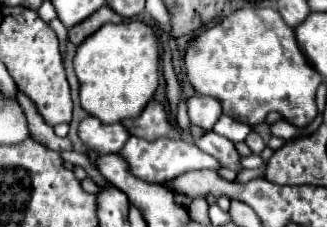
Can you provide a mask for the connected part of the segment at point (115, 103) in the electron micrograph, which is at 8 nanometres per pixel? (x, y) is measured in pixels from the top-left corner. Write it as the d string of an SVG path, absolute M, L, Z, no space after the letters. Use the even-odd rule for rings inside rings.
M128 20L120 24L104 24L96 34L86 38L74 56L74 70L80 82L80 104L90 114L106 124L122 122L142 114L146 104L152 100L160 84L160 40L152 26L140 20Z

